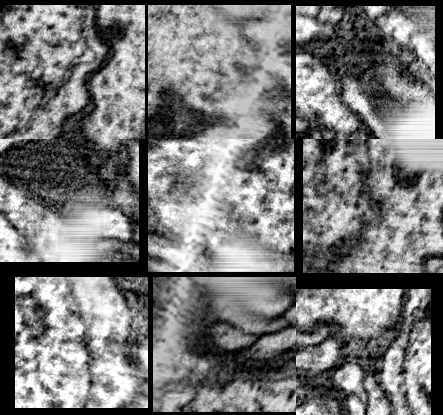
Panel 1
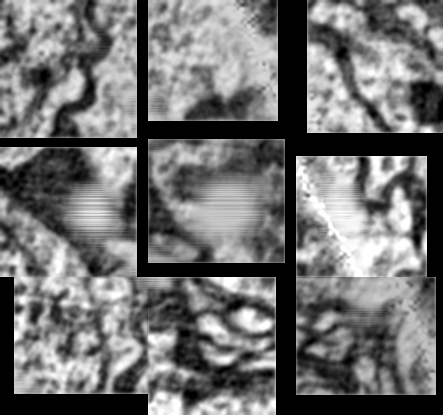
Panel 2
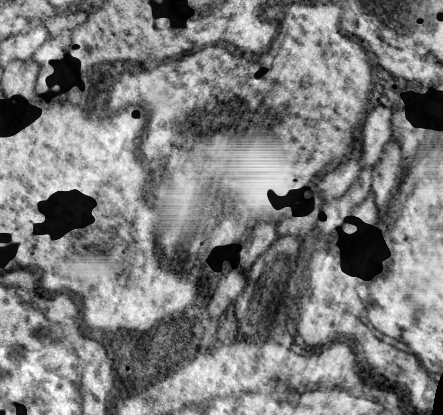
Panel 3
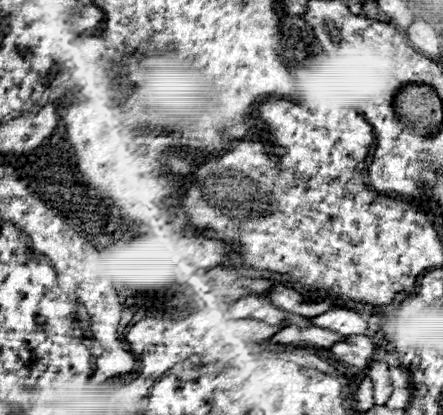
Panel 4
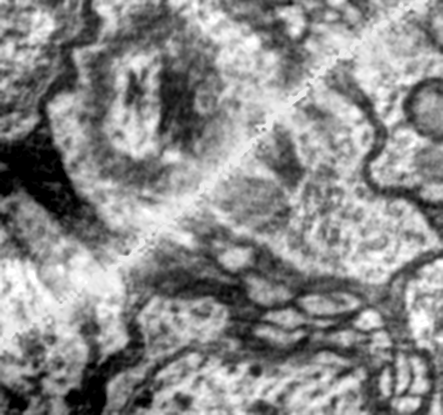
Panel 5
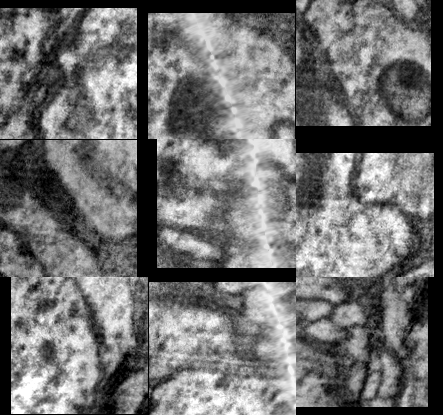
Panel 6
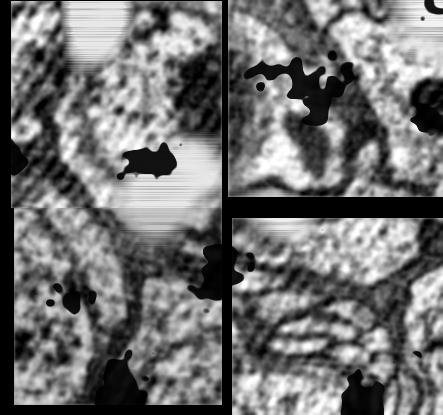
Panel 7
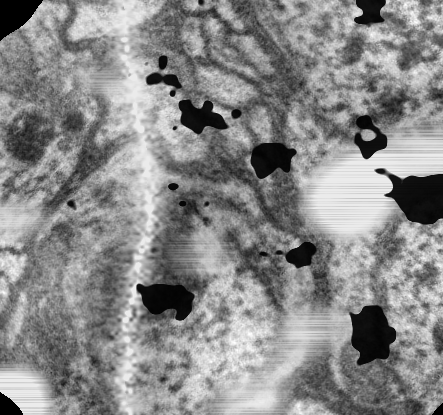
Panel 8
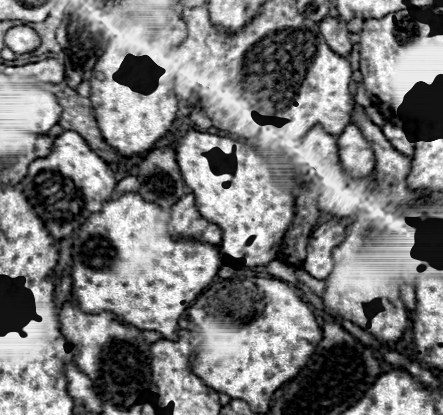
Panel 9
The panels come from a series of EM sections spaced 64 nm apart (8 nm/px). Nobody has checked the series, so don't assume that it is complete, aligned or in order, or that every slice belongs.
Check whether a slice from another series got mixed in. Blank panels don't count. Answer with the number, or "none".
9

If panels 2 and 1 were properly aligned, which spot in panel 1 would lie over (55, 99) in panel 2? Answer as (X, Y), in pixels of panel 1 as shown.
(53, 107)

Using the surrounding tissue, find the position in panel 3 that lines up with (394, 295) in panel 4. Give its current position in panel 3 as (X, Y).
(355, 63)

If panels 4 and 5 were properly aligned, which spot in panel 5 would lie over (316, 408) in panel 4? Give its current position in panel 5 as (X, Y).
(337, 408)

